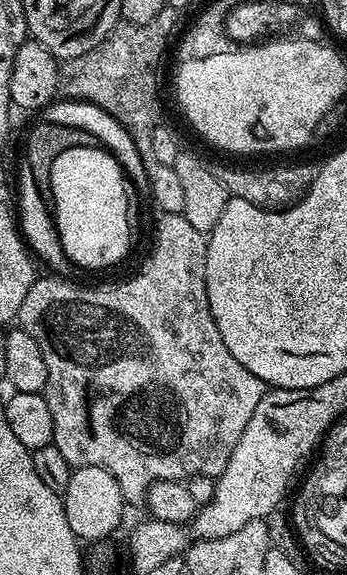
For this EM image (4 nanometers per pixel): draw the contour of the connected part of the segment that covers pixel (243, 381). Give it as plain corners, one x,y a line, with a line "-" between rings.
182,213
161,214
158,219
157,235
153,238
153,251
134,278
129,278
118,286
97,286
94,290
84,290
81,286
72,286
68,282
70,279
65,276
38,277
31,284
16,317
20,329
26,330
31,340
39,344
39,352
43,352
43,364
47,364
47,384
43,393
47,400
47,408
51,408
52,445
57,446
59,452
63,452
70,468
98,466
111,472
111,476
115,476
123,492
126,503
129,504
144,503
149,485
159,480
180,482
195,476
217,479
223,472
223,468
227,468
227,460
231,460
231,452
239,436
243,436
243,428
247,428
247,420
251,420
255,408
259,408
259,400
263,400
263,396
267,393
267,387
259,380
259,376
255,376
255,372
247,372
247,368
243,368
243,364
239,364
239,360
231,356
231,351
227,348
227,344
223,344
223,336
219,336
219,328
211,316
205,279
206,235
201,234
199,228
193,227

